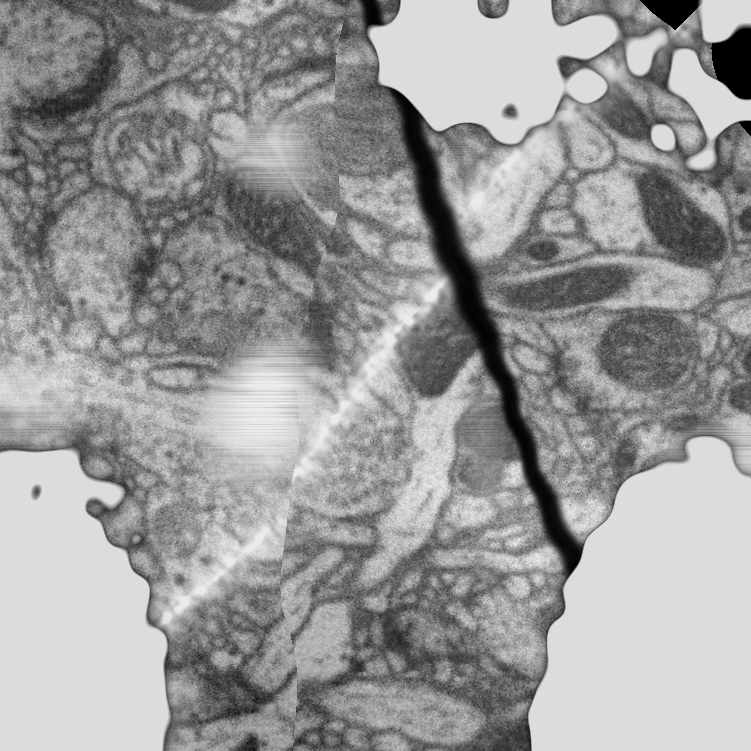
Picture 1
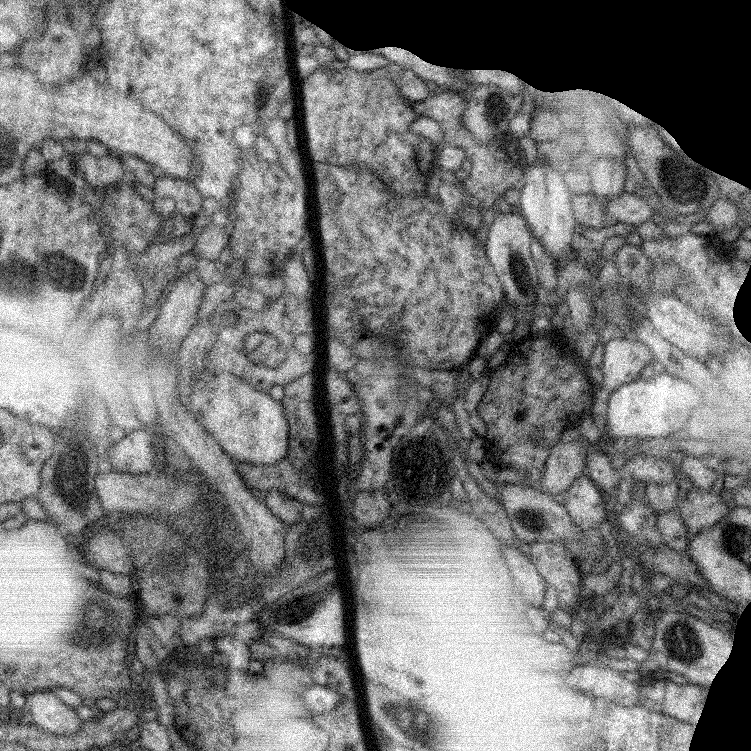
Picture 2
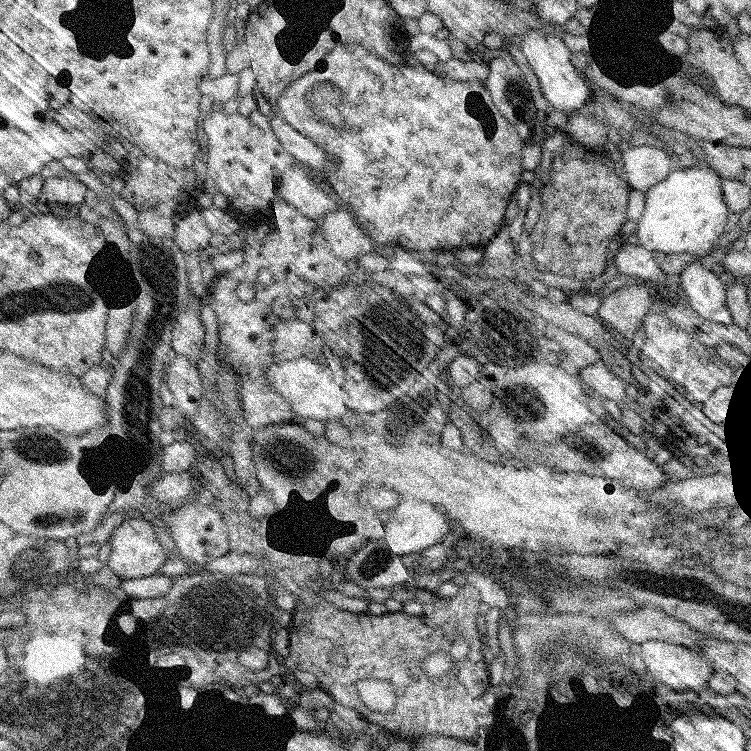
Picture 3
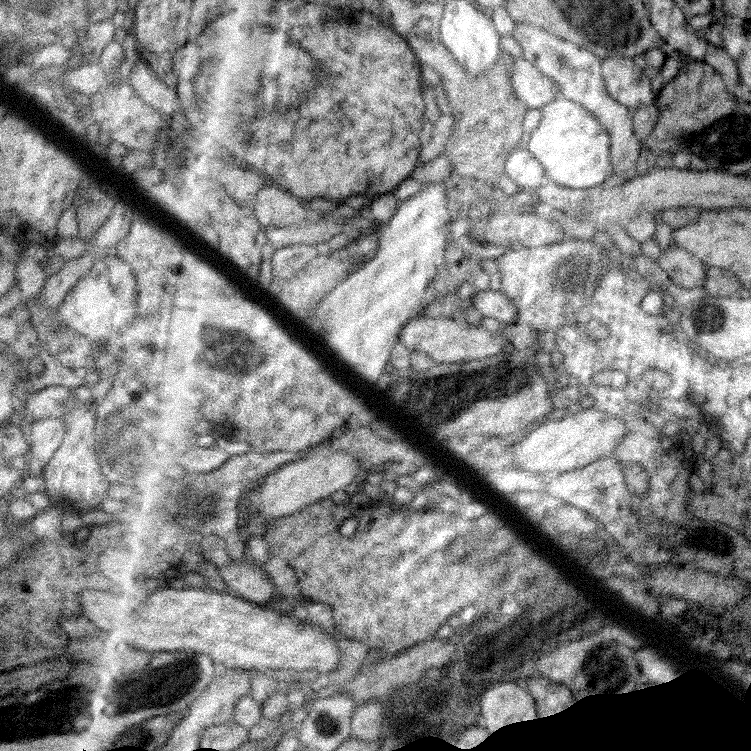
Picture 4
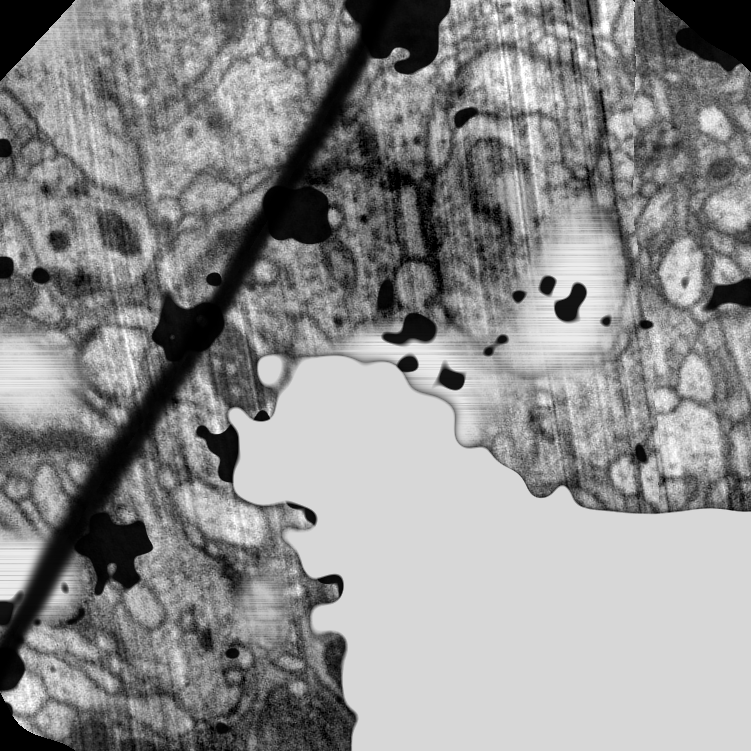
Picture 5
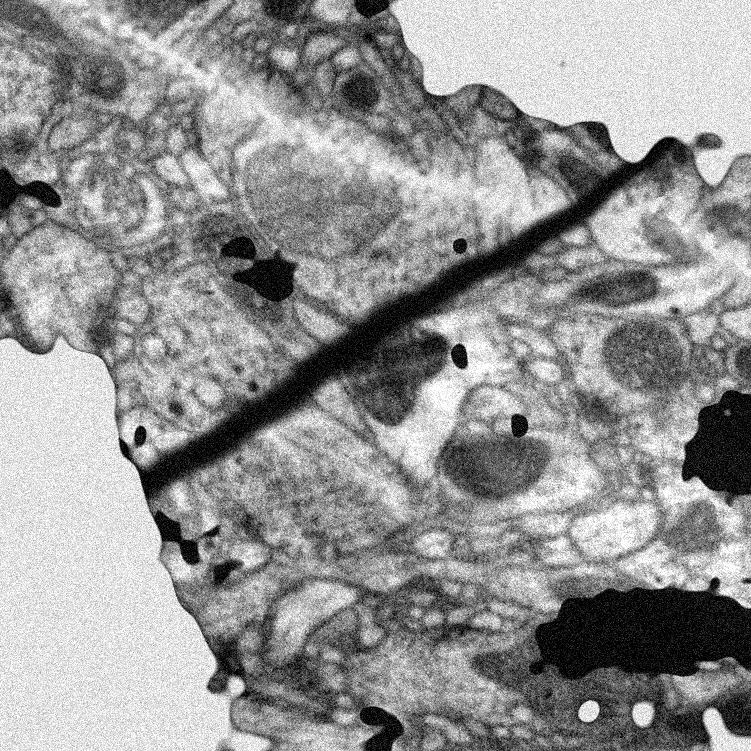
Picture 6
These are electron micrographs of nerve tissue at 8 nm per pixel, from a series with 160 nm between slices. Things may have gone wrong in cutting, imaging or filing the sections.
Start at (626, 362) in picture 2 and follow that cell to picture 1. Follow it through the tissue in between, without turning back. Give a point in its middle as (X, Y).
(588, 150)

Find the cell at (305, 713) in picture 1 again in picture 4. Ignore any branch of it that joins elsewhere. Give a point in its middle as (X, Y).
(215, 704)

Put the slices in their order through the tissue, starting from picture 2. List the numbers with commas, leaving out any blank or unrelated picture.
2, 3, 5, 4, 6, 1

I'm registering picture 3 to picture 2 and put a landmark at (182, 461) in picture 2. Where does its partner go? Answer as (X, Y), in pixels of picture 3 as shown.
(251, 437)

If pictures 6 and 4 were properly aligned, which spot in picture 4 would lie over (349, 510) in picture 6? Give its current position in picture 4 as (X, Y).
(319, 402)

